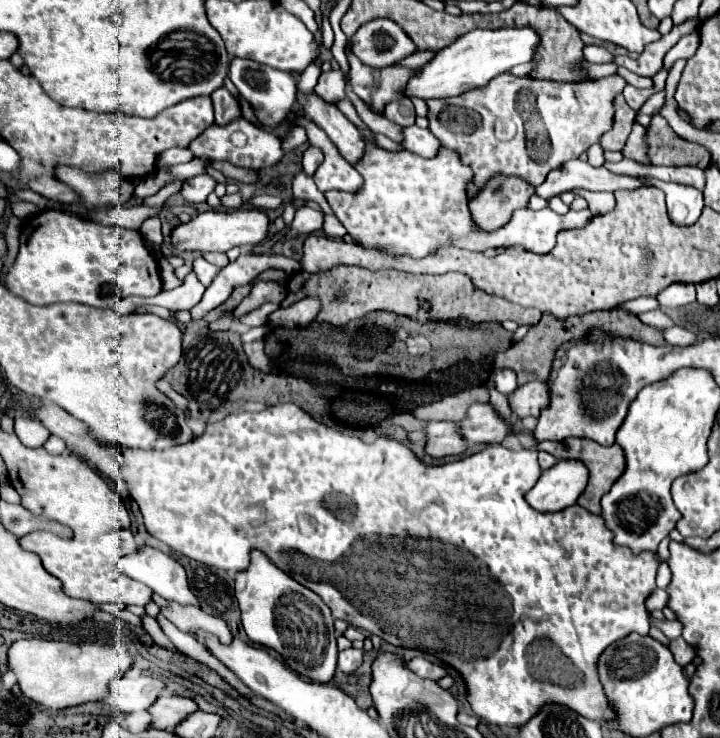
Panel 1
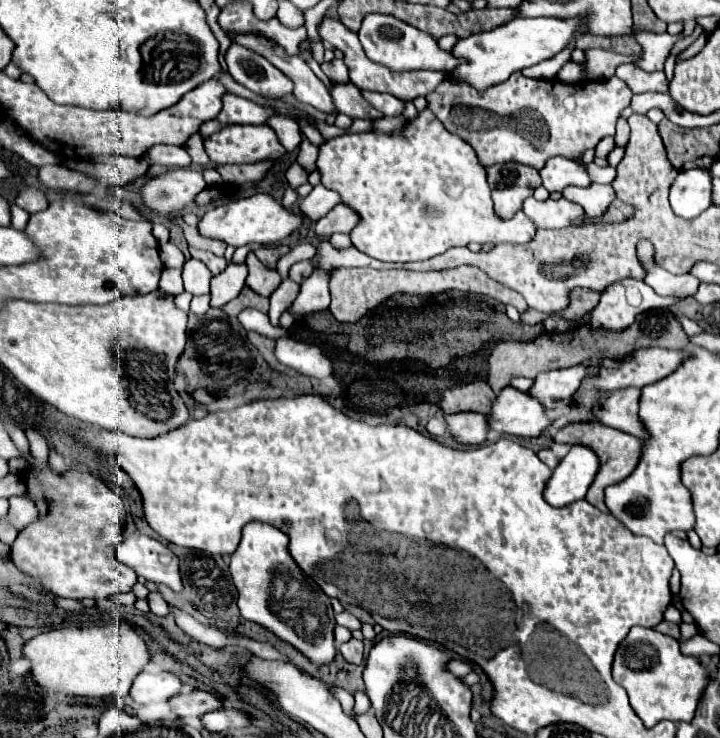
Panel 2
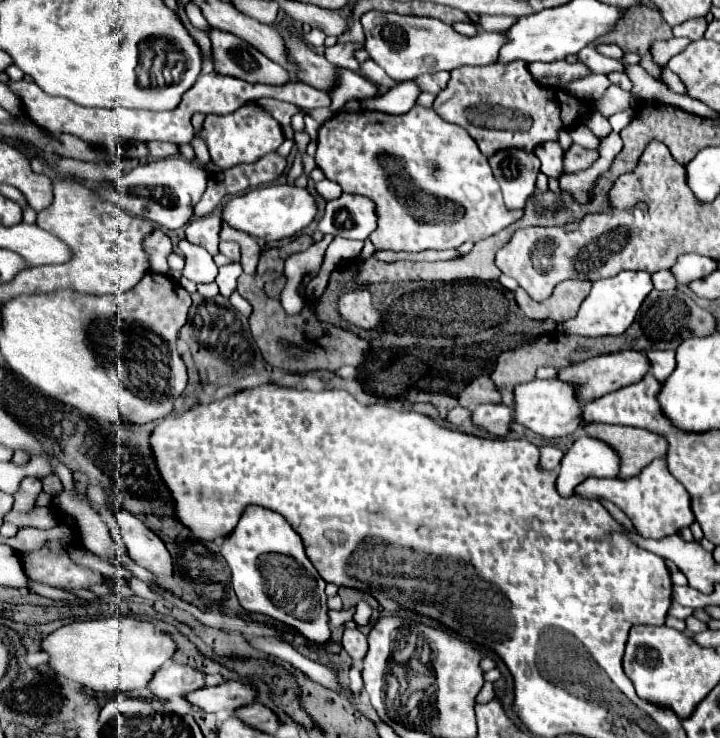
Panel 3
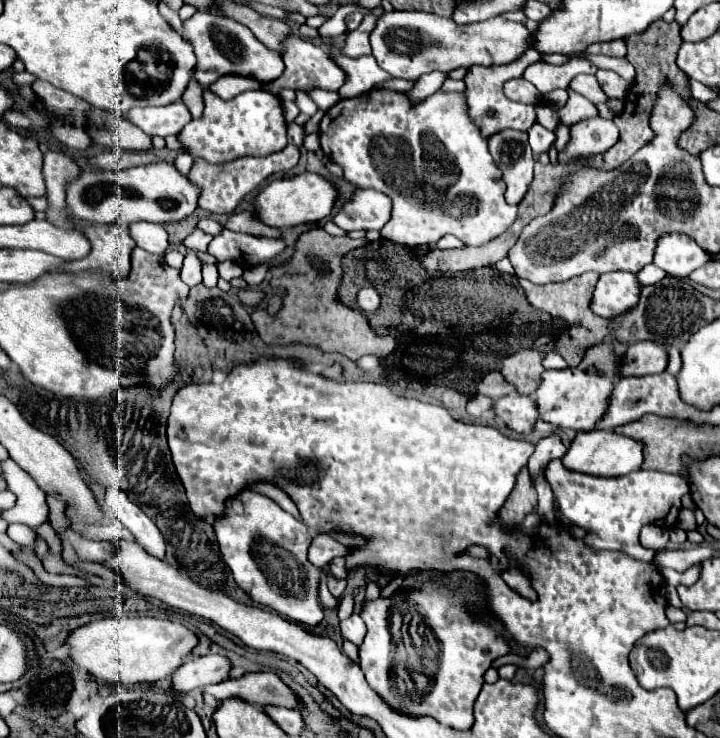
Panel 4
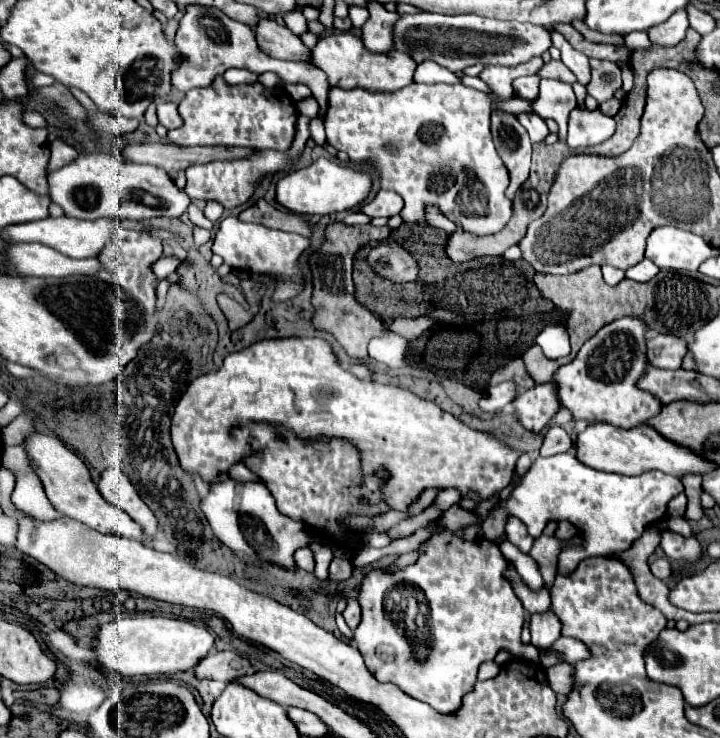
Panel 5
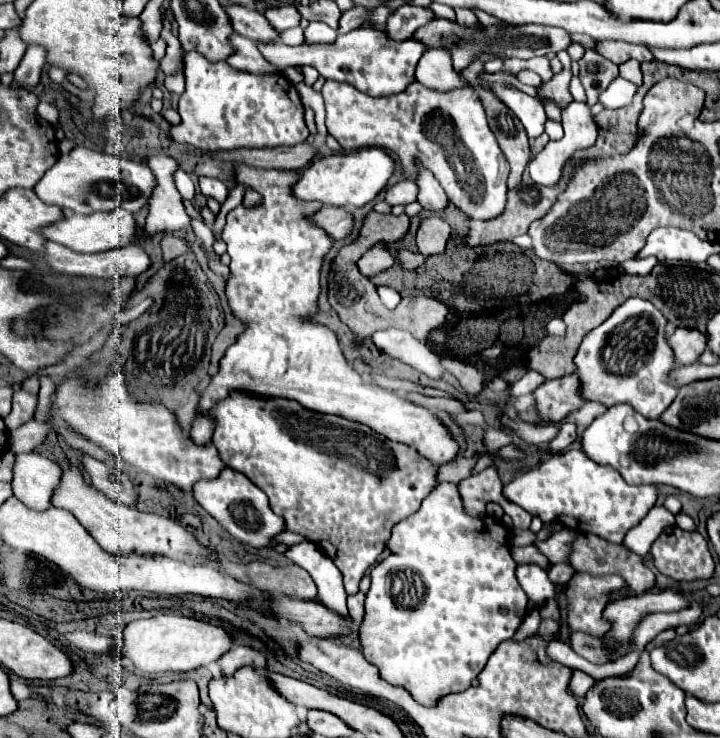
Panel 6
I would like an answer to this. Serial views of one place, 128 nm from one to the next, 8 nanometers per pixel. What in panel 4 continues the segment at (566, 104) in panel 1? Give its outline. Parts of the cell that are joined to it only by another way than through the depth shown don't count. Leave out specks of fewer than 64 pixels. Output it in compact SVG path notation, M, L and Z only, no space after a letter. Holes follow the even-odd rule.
M530 50L530 52L522 54L518 60L510 62L510 64L504 64L504 66L472 66L472 68L468 68L468 74L464 78L464 82L466 82L466 92L464 94L468 98L470 118L480 126L480 130L486 138L492 132L500 132L504 128L514 128L514 130L524 130L526 132L536 122L534 108L526 106L526 104L520 104L520 102L514 102L514 100L508 100L504 96L502 86L510 78L522 77L524 70L538 60L540 60L540 54L536 50Z

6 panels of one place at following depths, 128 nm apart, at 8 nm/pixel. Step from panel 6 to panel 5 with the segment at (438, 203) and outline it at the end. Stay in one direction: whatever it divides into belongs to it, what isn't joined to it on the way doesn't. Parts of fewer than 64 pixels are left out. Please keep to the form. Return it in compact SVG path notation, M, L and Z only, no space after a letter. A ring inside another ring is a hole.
M428 204L428 208L424 210L426 212L426 216L428 216L428 224L432 224L432 226L436 226L436 228L442 228L444 232L448 232L448 234L454 234L458 228L440 212L440 208L436 208L434 204Z

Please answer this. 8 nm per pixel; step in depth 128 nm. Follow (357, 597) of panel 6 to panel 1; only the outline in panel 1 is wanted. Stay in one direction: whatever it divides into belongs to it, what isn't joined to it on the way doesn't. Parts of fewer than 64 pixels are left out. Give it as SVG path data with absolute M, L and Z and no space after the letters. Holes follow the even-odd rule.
M346 648L346 650L342 650L338 654L338 666L340 666L340 670L346 672L346 674L352 674L362 664L362 654L364 652L358 650L358 648Z

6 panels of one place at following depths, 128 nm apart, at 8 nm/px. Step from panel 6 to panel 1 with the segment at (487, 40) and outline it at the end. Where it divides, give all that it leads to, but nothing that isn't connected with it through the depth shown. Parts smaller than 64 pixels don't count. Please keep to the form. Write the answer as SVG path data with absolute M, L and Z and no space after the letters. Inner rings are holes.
M388 18L362 24L350 42L354 54L372 68L392 66L418 50L412 38Z

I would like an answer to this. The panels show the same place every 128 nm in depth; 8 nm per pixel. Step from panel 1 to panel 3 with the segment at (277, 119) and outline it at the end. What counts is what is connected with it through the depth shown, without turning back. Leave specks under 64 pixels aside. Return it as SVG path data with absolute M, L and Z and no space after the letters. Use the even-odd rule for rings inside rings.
M210 28L206 34L212 42L212 60L218 74L236 76L252 84L262 82L272 86L282 86L290 80L288 72L280 64L268 60L262 52L238 36L218 28Z

